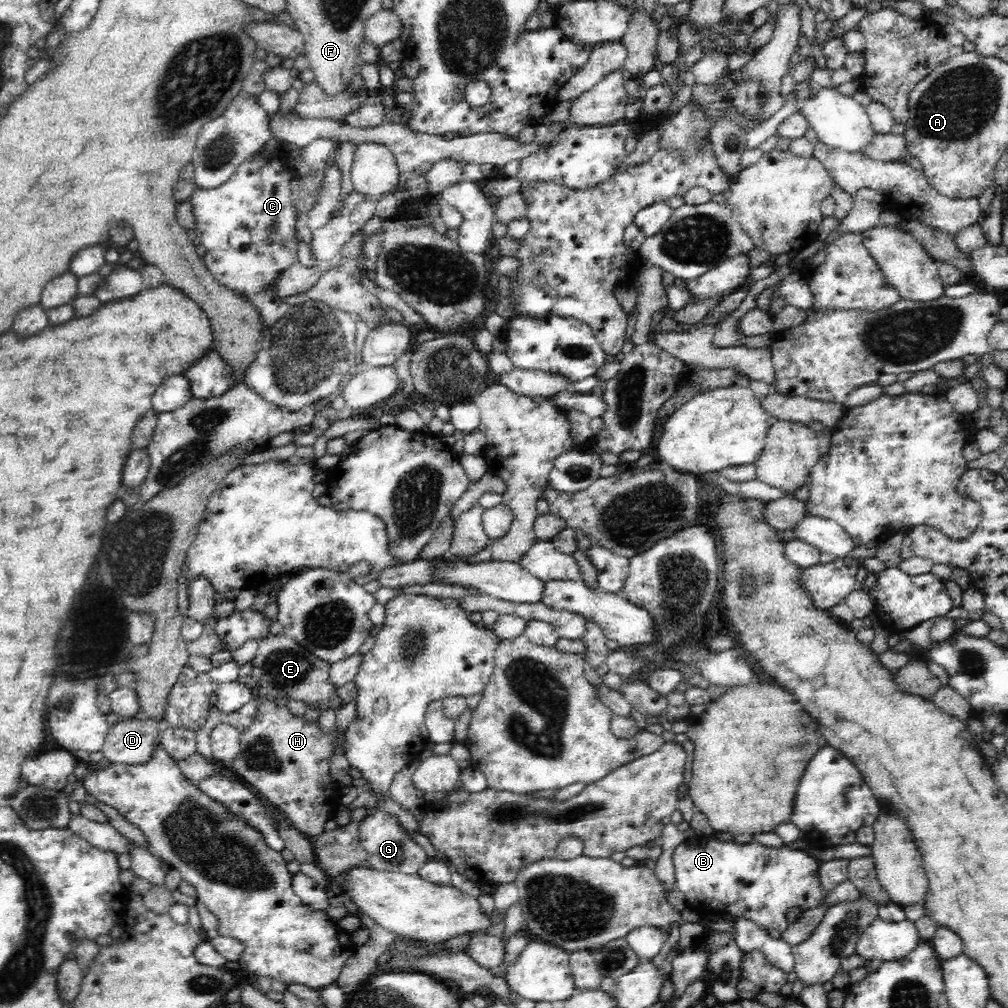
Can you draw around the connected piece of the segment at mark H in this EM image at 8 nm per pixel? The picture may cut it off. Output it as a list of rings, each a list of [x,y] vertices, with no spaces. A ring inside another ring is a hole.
[[[258,702],[258,712],[254,724],[241,732],[241,750],[231,762],[230,769],[257,793],[260,793],[268,802],[285,815],[290,824],[301,833],[315,838],[322,834],[324,824],[333,819],[342,800],[339,798],[343,788],[336,783],[330,773],[330,758],[334,754],[334,743],[338,728],[330,730],[328,734],[322,732],[318,720],[308,722],[302,716],[294,716],[290,708],[281,707],[276,702]]]

